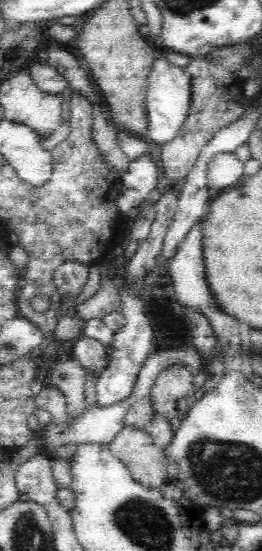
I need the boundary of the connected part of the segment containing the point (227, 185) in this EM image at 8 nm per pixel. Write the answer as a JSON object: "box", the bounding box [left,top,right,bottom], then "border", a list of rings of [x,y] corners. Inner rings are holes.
{"box":[206,152,246,189],"border":[[[234,152],[216,155],[206,171],[210,189],[230,189],[246,177],[244,163],[238,159]]]}

